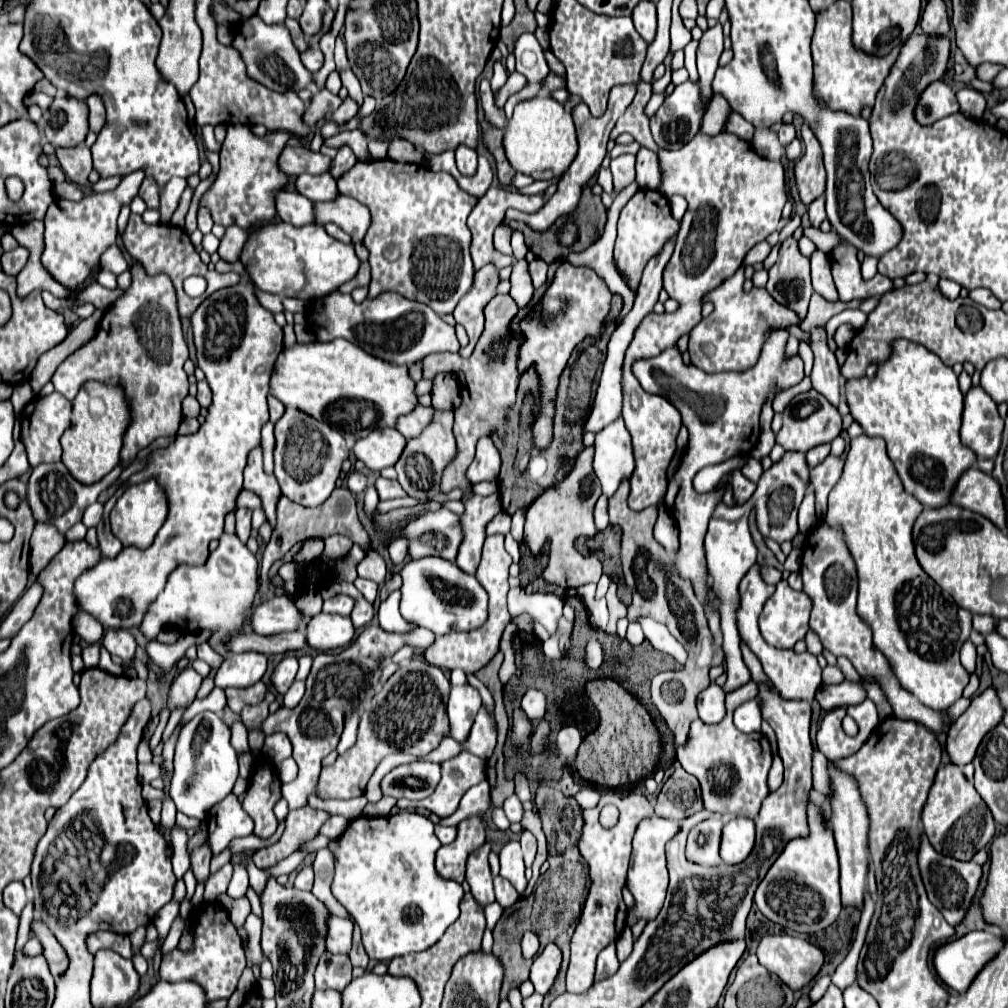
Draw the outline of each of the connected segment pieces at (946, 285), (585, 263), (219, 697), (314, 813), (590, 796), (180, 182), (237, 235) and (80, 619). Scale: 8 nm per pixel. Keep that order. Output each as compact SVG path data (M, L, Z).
M945 277L939 281L939 285L941 285L941 291L945 291L945 295L949 295L949 299L955 299L959 295L959 291L961 291L959 283L955 283L951 279L945 279Z
M635 181L614 198L611 207L608 209L607 222L599 241L595 241L583 253L569 253L569 257L557 259L557 263L567 261L567 263L573 263L573 265L579 265L579 267L591 267L607 283L607 287L609 287L611 293L619 293L623 297L625 307L621 311L621 317L631 309L633 299L635 299L635 293L623 283L621 275L617 273L615 263L613 263L613 249L617 236L617 221L620 210L639 188L638 183Z
M213 687L211 693L203 699L195 699L191 703L191 707L185 711L185 715L182 716L179 725L185 725L189 722L189 719L201 711L213 711L217 715L225 713L225 707L227 707L227 699L225 699L225 691L219 689L219 687Z
M309 805L289 811L281 839L265 849L259 849L253 855L253 863L259 869L269 869L269 867L277 865L281 859L295 853L301 845L315 839L319 835L319 829L323 827L323 823L329 817L331 817L331 813L321 811L321 809L313 809Z
M587 785L583 791L579 791L579 793L575 795L575 799L577 799L577 803L579 803L583 809L595 807L597 801L601 799L601 791L599 791L597 787L593 787L593 785Z
M173 177L173 181L169 181L169 185L161 191L161 221L169 223L173 211L179 205L179 199L181 199L181 193L185 187L187 187L185 179Z
M231 225L227 227L225 231L225 237L221 239L221 245L219 245L219 257L227 263L235 263L239 261L241 257L241 249L245 247L245 241L249 239L249 233L237 225Z
M85 613L75 615L73 631L90 644L101 641L103 637L103 627L97 621L93 621L91 615L85 615Z

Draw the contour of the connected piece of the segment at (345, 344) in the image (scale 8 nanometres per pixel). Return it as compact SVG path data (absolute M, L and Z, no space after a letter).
M333 339L329 343L317 341L309 345L297 343L283 349L275 361L269 387L283 405L293 405L329 423L345 437L349 447L361 437L367 437L373 429L395 427L401 415L411 413L419 405L409 365L393 365L373 357L347 339Z

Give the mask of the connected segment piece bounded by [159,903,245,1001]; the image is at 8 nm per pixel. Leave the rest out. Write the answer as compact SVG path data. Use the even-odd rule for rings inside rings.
M205 905L195 915L195 945L191 951L183 953L179 949L171 951L163 957L159 975L163 981L197 981L209 995L211 1001L215 999L229 999L237 989L237 981L241 971L245 969L245 951L241 947L241 939L237 929L229 921L227 911L217 905Z

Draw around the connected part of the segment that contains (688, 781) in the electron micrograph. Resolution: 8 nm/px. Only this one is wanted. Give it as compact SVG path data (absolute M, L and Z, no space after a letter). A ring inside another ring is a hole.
M677 767L673 775L663 783L657 801L655 801L655 815L681 821L691 817L697 811L703 811L701 801L701 785L699 781L685 773L685 769Z

